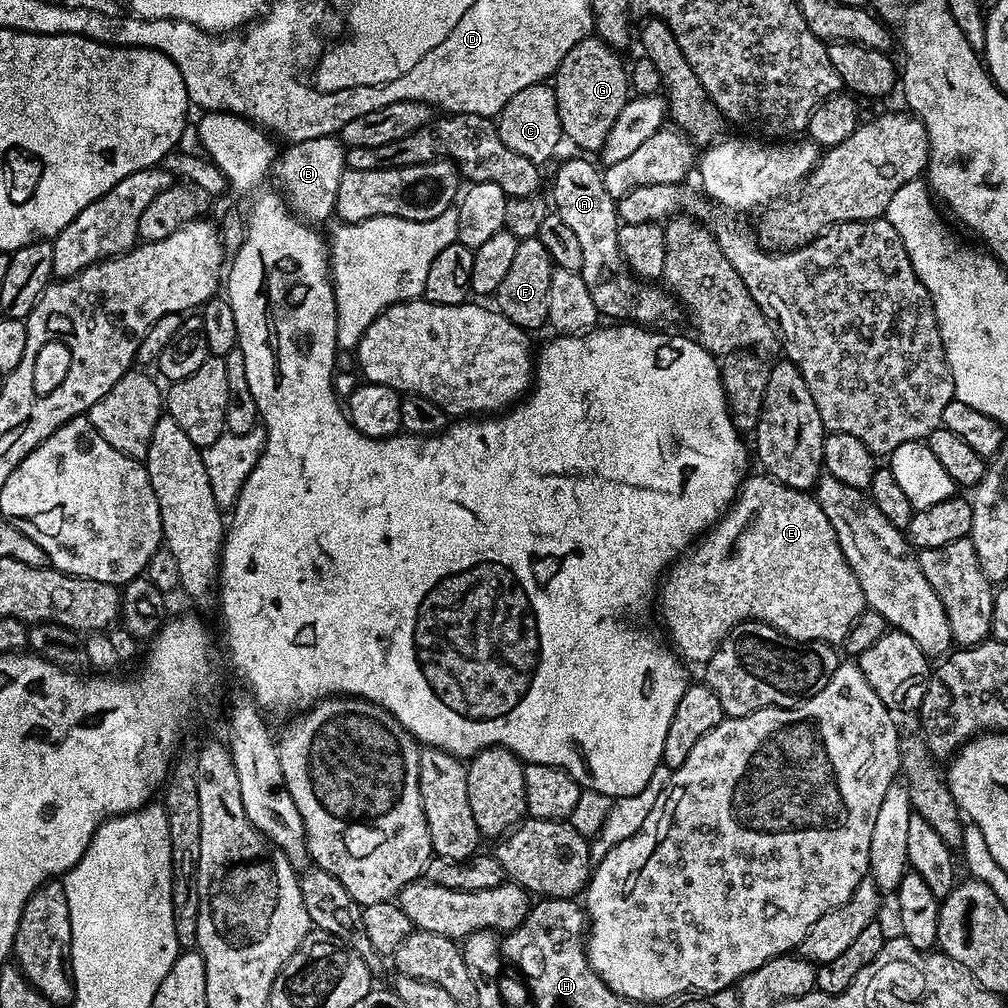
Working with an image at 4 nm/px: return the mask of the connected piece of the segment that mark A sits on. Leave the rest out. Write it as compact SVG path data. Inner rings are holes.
M588 160L566 161L565 164L557 170L556 177L554 177L552 180L552 196L550 195L550 200L551 203L554 205L555 215L560 216L562 218L562 222L566 222L566 226L570 226L570 230L574 230L574 235L576 235L576 237L578 238L578 243L582 245L582 266L580 267L579 273L582 276L583 281L586 282L587 289L590 290L590 295L594 300L594 305L597 307L597 310L601 317L606 318L606 316L612 316L608 318L611 318L613 321L616 322L628 321L641 326L672 326L668 324L674 323L675 320L679 318L679 316L682 316L682 305L680 301L677 300L676 297L668 291L667 287L661 286L659 283L656 282L645 282L637 278L634 275L632 269L628 267L627 262L625 262L624 255L620 253L620 247L616 245L616 230L618 227L618 217L616 214L617 200L615 200L614 198L610 198L610 194L606 190L604 173L599 167L596 169L595 166L592 165L591 162Z

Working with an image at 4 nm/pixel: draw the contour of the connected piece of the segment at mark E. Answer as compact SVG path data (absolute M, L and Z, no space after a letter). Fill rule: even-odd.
M767 474L759 475L749 475L745 479L744 483L740 485L740 491L736 499L732 502L732 507L707 532L701 535L698 543L691 551L681 556L675 564L669 567L662 583L659 585L658 604L660 600L660 616L664 619L665 626L668 627L669 637L667 636L667 639L676 655L689 665L707 665L708 659L718 650L724 635L734 625L741 624L744 620L760 620L763 624L774 626L782 634L786 634L795 640L823 640L826 644L840 646L843 645L846 634L850 634L856 619L864 613L866 605L862 594L862 586L858 586L858 578L854 578L854 570L850 570L850 566L842 554L842 546L838 546L834 526L830 526L826 514L822 514L822 506L818 506L815 495L811 491L803 492L797 488L779 484Z

